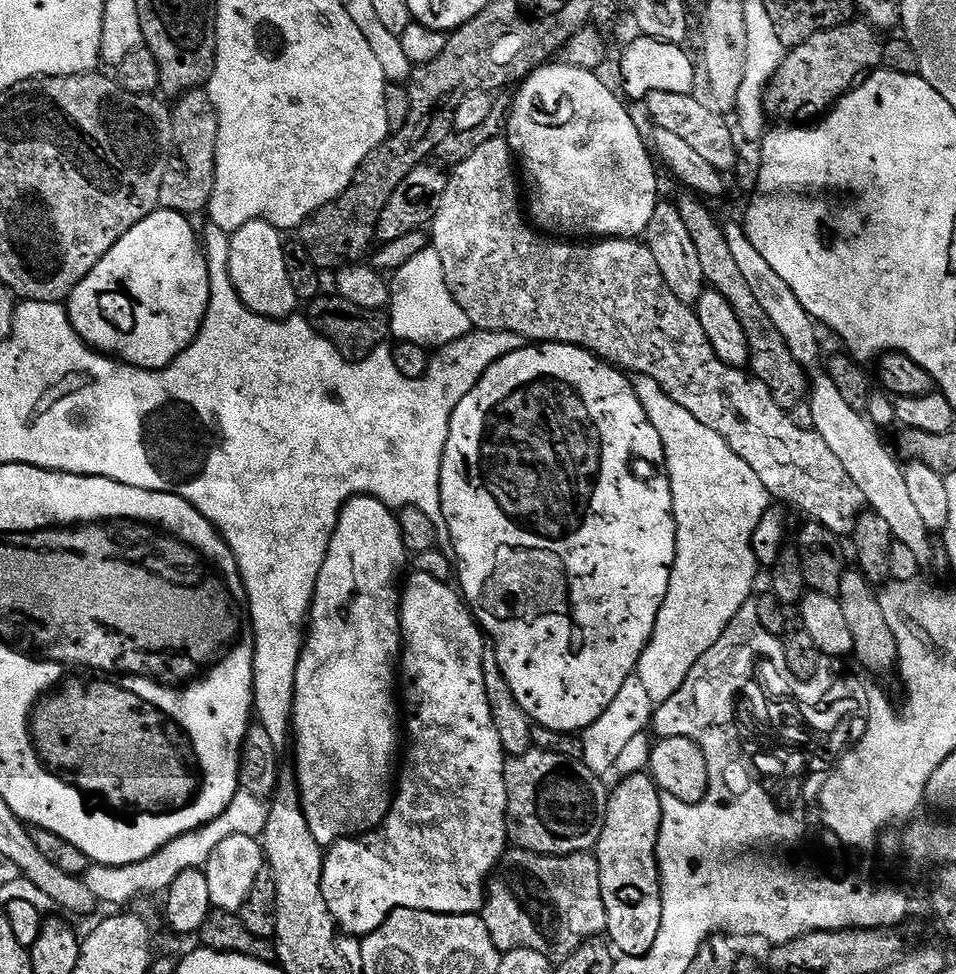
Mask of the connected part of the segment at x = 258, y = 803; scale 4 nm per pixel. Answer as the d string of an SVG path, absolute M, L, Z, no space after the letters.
M243 790L237 791L230 806L226 806L226 810L222 810L218 818L214 818L196 832L182 834L142 862L134 862L121 868L108 864L92 864L82 879L101 905L128 904L139 896L152 896L155 892L167 893L168 887L172 885L174 878L178 878L178 874L186 874L186 870L191 868L203 869L210 854L214 854L214 849L218 847L218 842L222 842L222 838L234 838L234 834L259 837L266 826L267 817L268 804L261 797Z

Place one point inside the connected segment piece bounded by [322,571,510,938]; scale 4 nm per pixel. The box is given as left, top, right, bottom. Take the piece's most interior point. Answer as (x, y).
(447, 827)

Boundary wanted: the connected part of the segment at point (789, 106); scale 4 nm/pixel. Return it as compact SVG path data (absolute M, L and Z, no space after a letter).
M853 18L842 26L834 26L830 30L822 30L814 34L814 38L806 38L796 48L791 49L785 55L784 61L778 66L774 78L764 91L764 111L769 117L777 116L780 122L792 122L796 115L801 112L804 116L825 115L842 97L851 92L857 84L868 79L873 72L877 71L884 63L885 41L880 40L881 33L871 24L860 18Z

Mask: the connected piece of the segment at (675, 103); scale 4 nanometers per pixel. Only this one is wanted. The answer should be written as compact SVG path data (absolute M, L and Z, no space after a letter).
M655 92L646 97L646 109L653 125L663 126L673 134L678 134L678 138L684 139L690 147L698 150L698 155L706 158L710 166L714 166L722 173L731 173L731 168L736 164L737 133L733 125L729 121L728 125L724 121L727 119L715 108L709 106L703 99L700 99L701 101L696 99L695 95Z

